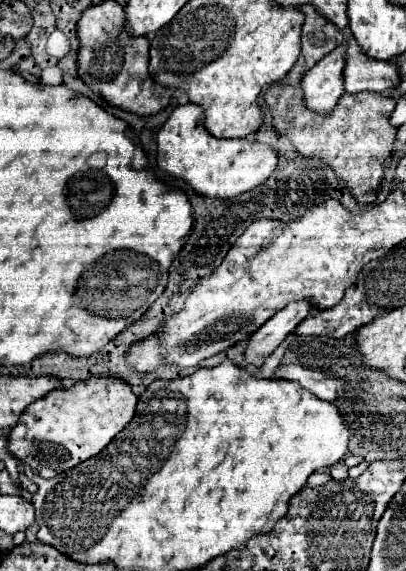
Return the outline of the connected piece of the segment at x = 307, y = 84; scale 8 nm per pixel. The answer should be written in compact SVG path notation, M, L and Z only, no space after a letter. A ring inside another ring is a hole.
M346 44L334 48L318 66L302 78L302 90L306 94L306 104L314 112L328 114L344 94L344 64L346 64Z

